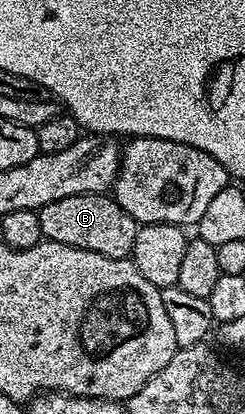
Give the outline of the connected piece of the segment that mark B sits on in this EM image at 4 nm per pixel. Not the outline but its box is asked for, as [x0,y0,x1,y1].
[37,193,139,258]

